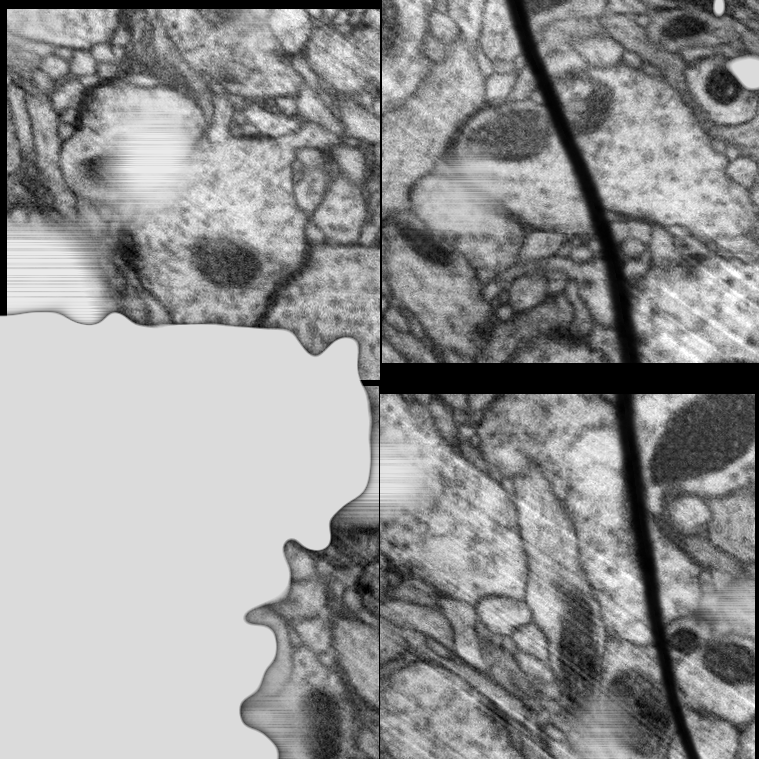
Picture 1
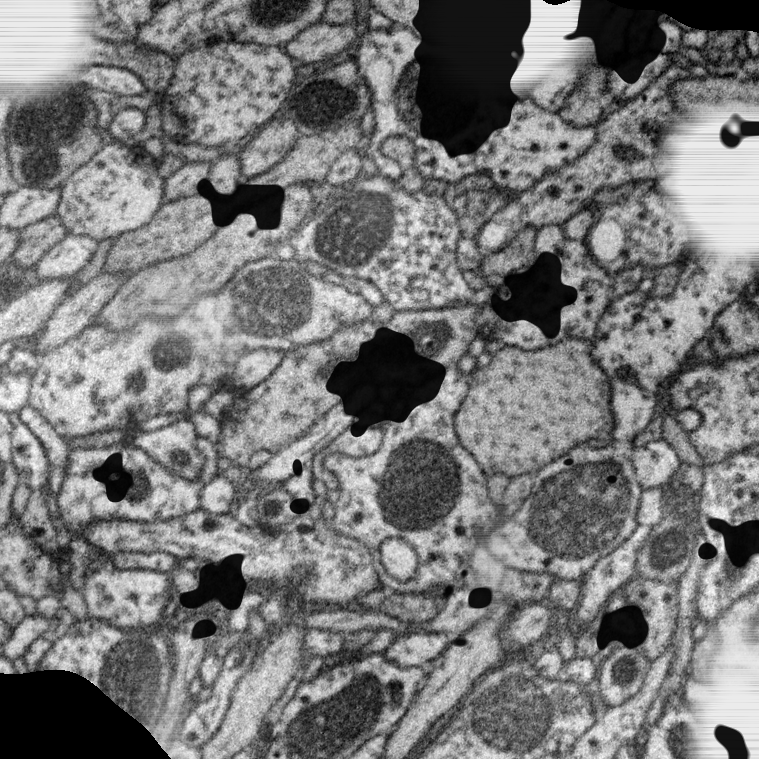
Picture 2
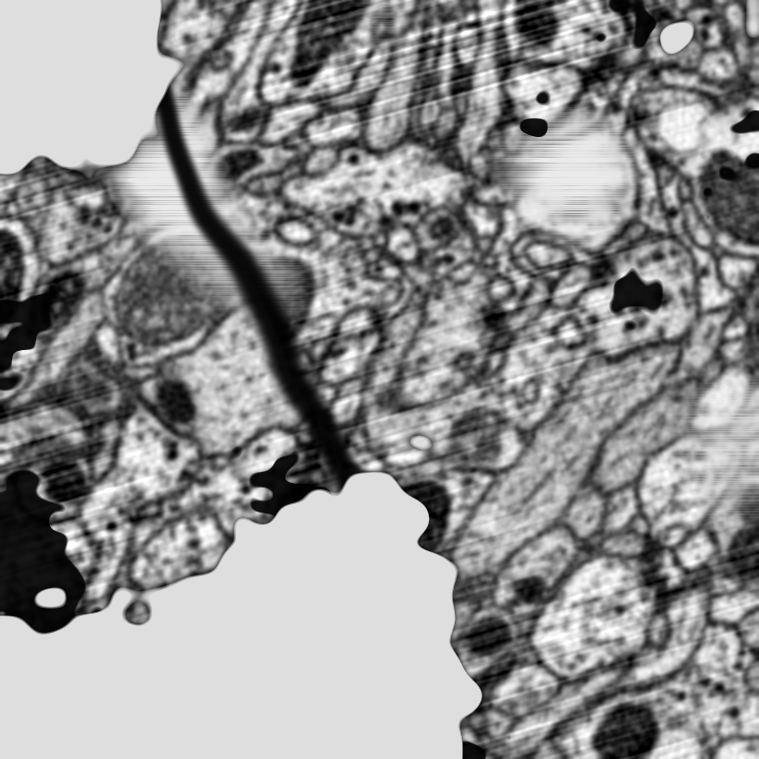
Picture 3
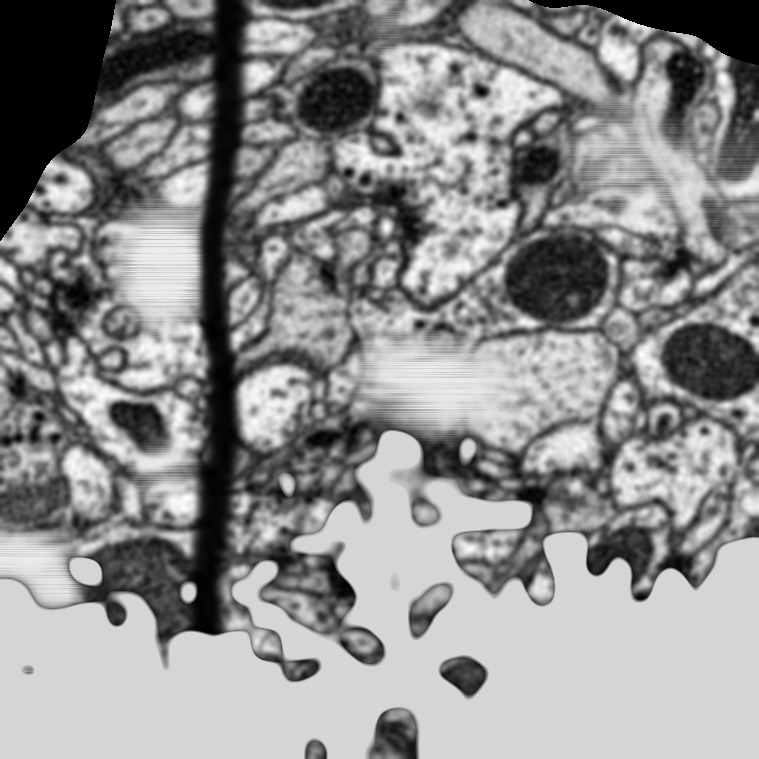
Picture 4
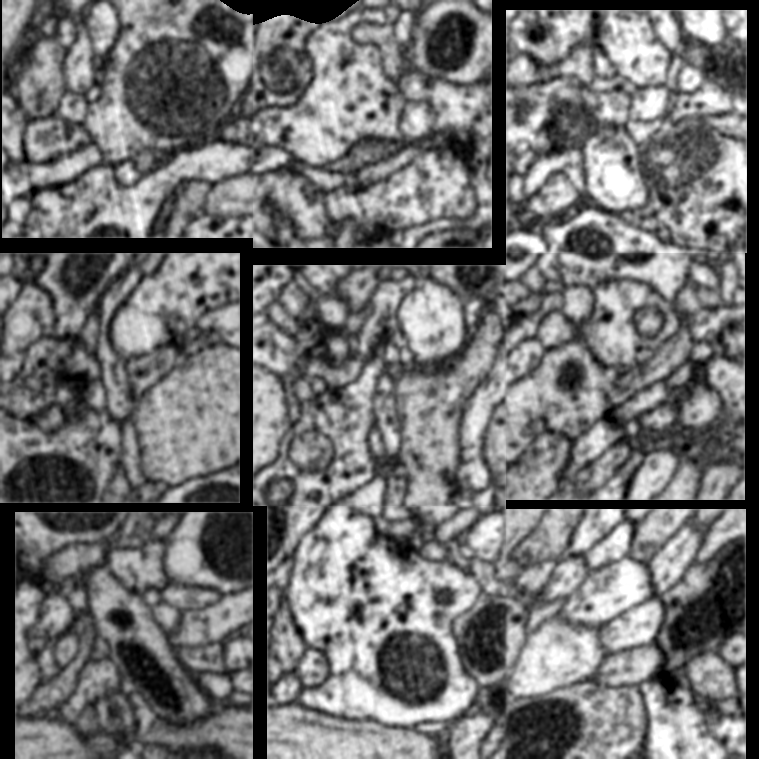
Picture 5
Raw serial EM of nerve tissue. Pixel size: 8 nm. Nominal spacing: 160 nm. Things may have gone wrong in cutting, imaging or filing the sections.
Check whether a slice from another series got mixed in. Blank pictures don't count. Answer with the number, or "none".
1

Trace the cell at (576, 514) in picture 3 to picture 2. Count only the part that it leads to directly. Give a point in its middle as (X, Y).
(223, 176)

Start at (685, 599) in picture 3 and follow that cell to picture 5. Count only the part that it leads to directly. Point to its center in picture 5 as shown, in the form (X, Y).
(579, 732)

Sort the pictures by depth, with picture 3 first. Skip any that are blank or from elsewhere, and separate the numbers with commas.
3, 2, 5, 4

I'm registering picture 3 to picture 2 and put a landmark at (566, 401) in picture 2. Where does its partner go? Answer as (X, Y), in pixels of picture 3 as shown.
(223, 393)

